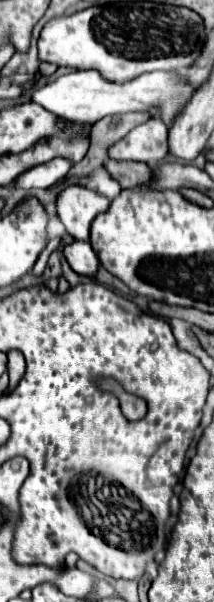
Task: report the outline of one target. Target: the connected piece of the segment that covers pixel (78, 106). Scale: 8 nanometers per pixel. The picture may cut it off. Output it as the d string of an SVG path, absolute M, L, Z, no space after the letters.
M90 69L90 71L72 71L42 87L36 87L32 91L32 101L42 105L46 111L70 121L96 123L106 115L148 109L154 111L154 117L160 117L166 125L170 125L172 119L178 115L178 111L192 97L192 93L194 87L188 87L176 73L154 71L154 73L134 77L126 83L110 83L108 79L102 79L102 73Z

